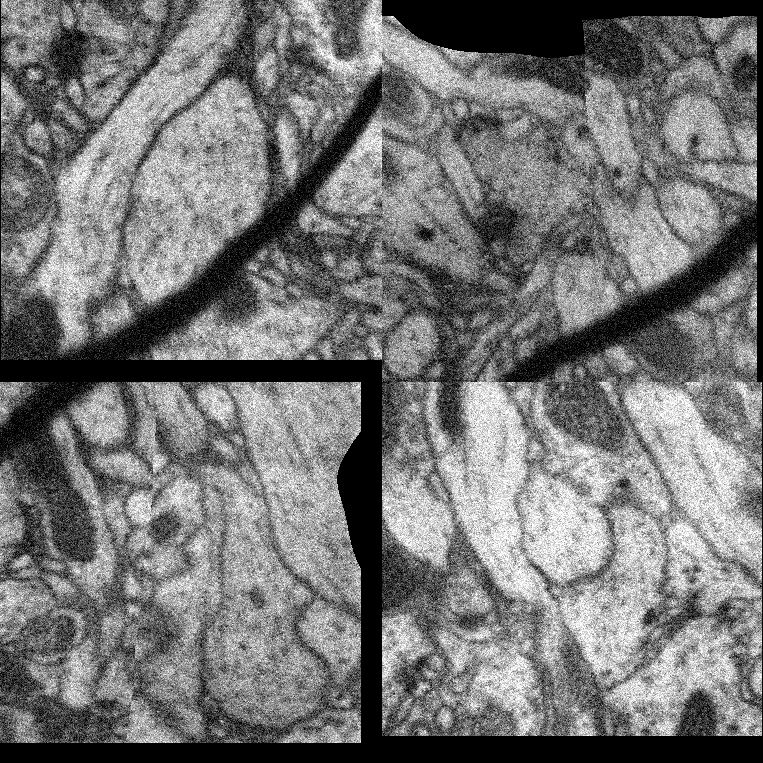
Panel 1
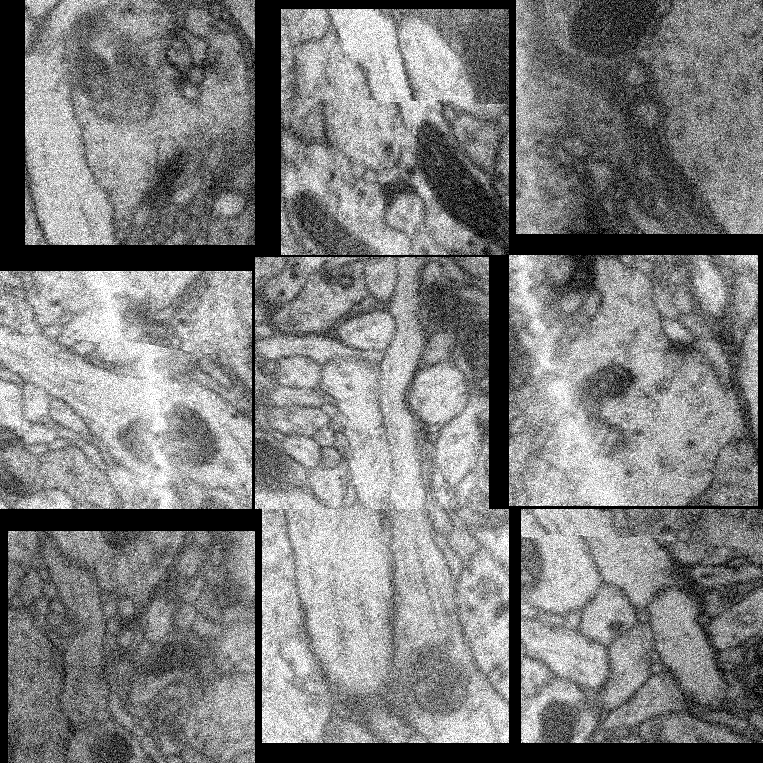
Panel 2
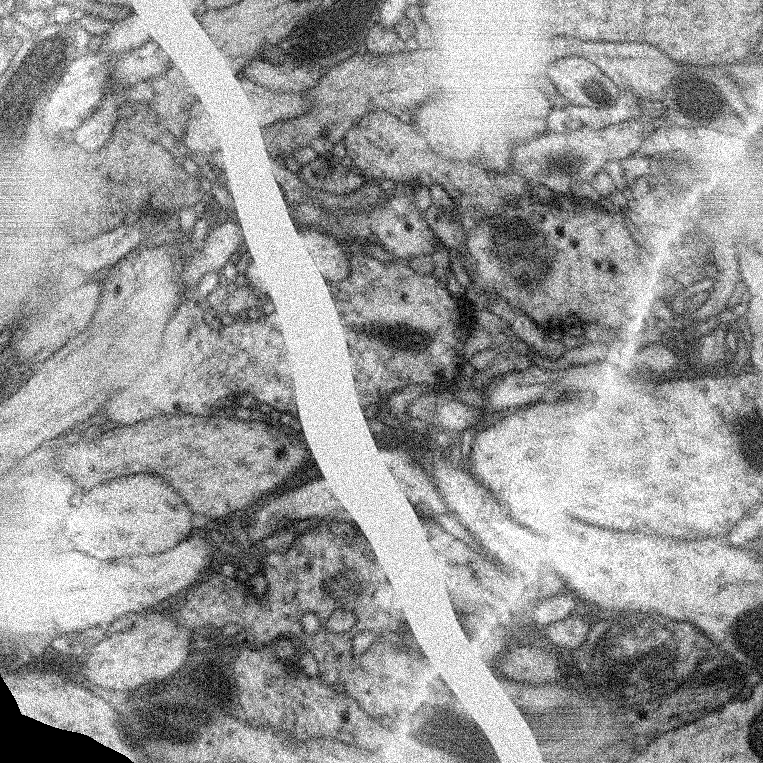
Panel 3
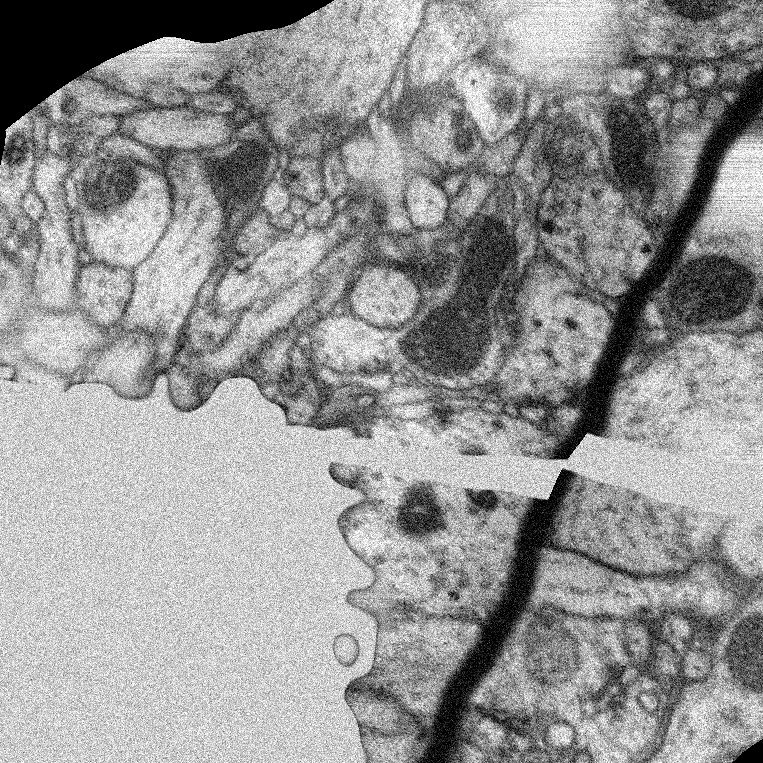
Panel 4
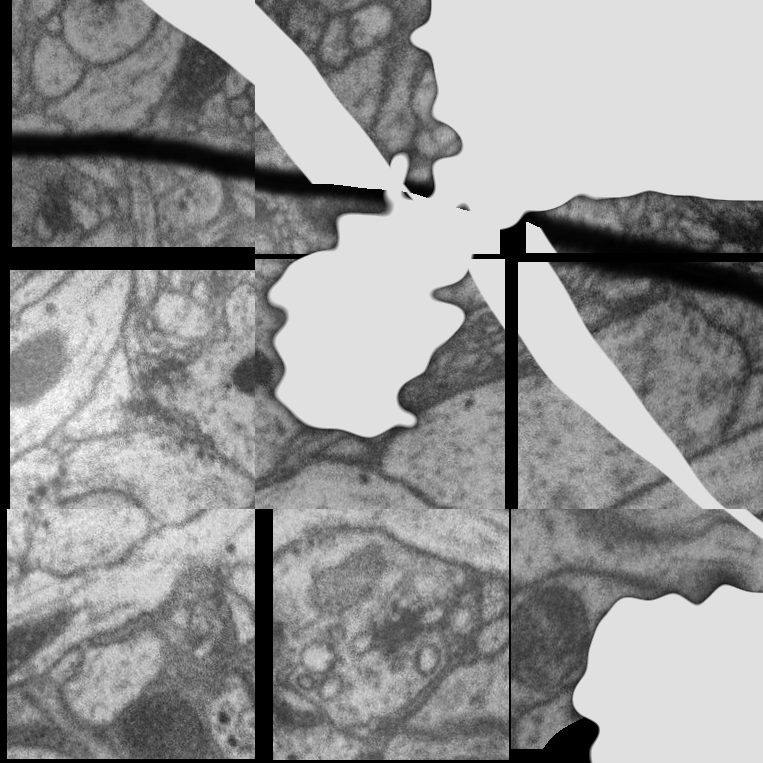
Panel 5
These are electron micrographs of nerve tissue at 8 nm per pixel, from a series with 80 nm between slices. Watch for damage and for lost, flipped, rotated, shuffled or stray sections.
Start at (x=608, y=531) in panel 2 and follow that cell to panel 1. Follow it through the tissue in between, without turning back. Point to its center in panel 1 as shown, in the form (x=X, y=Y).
(x=662, y=268)

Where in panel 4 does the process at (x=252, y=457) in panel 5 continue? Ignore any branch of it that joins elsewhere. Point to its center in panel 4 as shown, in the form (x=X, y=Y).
(x=450, y=525)

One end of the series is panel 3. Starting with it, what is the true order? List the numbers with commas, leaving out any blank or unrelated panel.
3, 1, 5, 4, 2

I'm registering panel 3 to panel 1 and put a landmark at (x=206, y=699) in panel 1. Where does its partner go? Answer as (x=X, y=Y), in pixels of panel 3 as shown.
(x=754, y=56)

